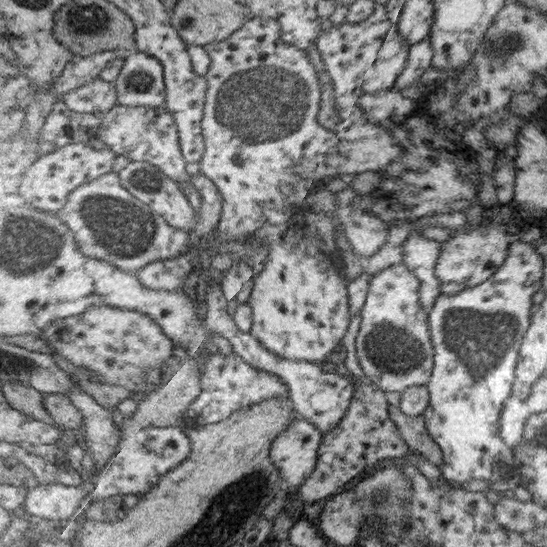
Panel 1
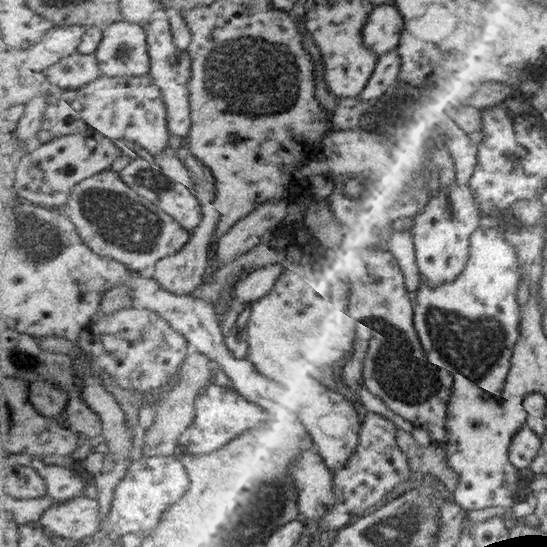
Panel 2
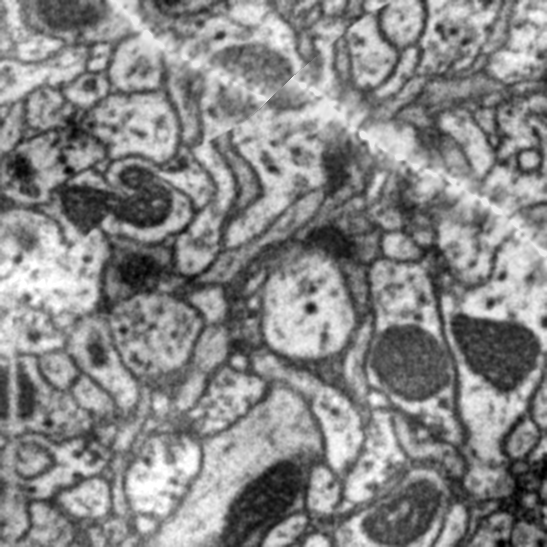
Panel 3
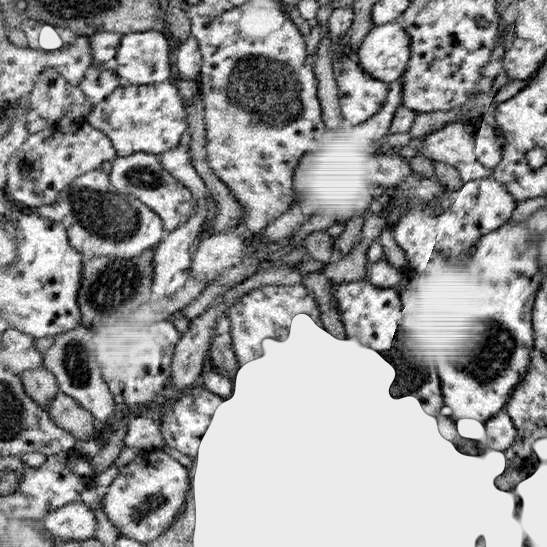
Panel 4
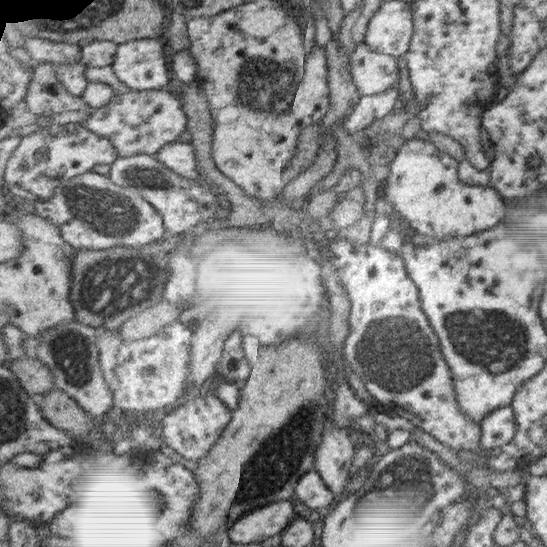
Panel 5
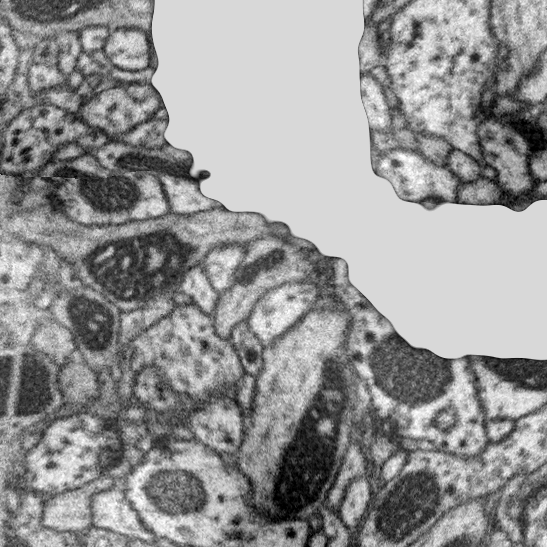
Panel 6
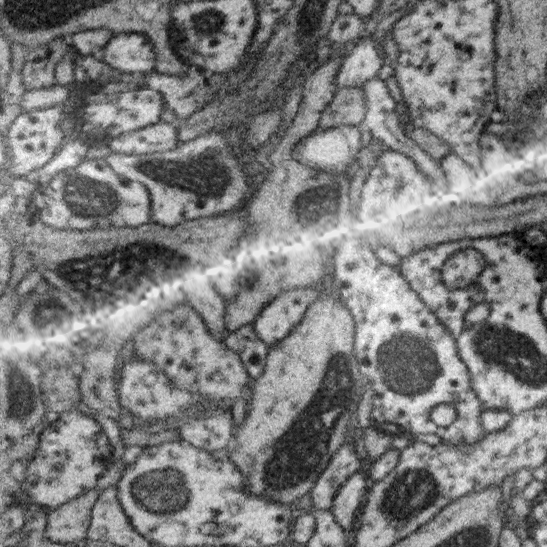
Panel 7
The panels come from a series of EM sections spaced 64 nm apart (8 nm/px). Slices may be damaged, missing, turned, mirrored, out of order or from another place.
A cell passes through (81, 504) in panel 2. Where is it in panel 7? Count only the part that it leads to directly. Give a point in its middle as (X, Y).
(110, 523)

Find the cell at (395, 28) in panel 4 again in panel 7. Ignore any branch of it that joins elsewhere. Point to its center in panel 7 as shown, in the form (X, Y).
(364, 62)

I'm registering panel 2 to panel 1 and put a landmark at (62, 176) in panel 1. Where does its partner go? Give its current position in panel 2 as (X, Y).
(60, 168)

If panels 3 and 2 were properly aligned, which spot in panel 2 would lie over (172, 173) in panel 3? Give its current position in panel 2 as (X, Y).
(160, 196)

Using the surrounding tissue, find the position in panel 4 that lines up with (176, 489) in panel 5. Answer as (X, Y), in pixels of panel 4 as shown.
(179, 488)

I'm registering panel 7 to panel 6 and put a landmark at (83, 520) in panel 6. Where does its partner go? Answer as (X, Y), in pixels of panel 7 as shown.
(82, 530)

